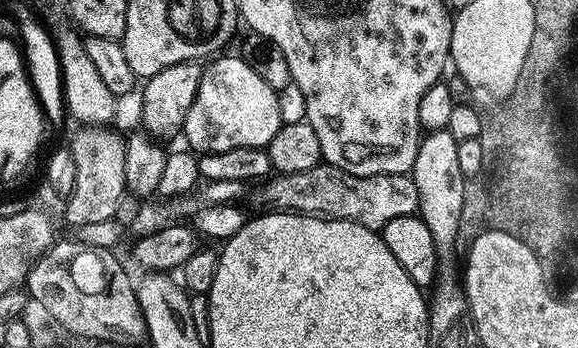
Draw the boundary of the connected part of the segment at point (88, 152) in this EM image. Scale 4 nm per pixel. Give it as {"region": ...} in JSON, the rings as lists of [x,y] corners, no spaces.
{"region":[[[81,128],[73,138],[71,149],[75,156],[75,188],[68,195],[65,218],[73,226],[97,226],[100,222],[116,219],[117,209],[125,189],[125,138],[117,134],[104,134],[101,128]]]}

